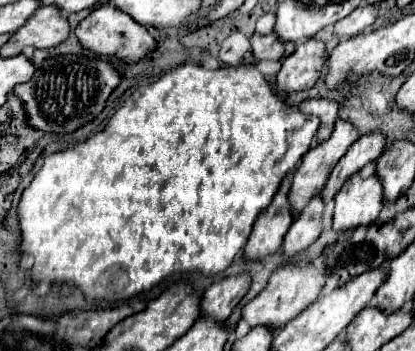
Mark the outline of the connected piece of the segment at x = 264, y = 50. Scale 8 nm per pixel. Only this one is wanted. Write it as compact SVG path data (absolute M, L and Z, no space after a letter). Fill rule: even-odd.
M272 31L268 35L258 35L254 33L250 37L250 43L252 43L252 53L254 53L254 59L256 61L262 61L262 59L270 59L270 61L278 61L282 55L284 55L284 43L278 41L280 37Z

